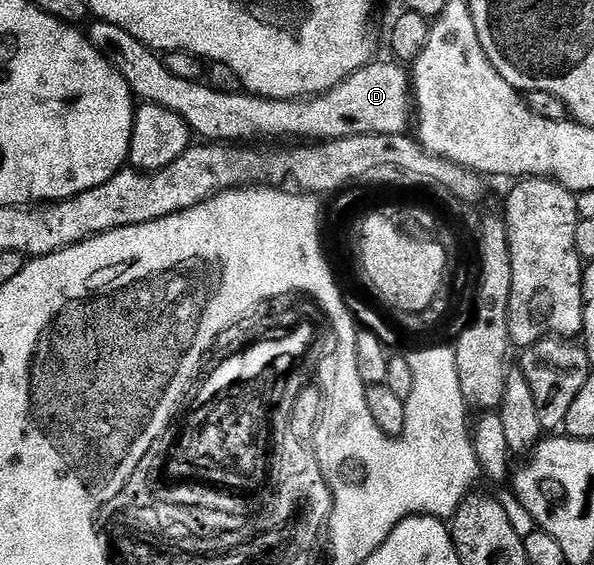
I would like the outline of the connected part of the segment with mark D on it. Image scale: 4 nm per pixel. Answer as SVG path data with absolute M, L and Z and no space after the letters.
M96 19L91 22L93 25L86 29L86 36L88 41L92 46L96 48L104 56L105 59L112 65L112 68L116 70L119 74L119 77L123 81L124 85L128 87L132 91L133 94L137 98L140 97L147 103L149 106L157 105L160 109L169 109L172 113L177 113L178 116L181 117L183 124L187 126L189 130L193 134L196 133L197 138L207 139L212 143L244 143L247 137L304 137L300 139L311 139L316 143L323 143L325 141L337 141L338 139L342 139L343 137L353 137L354 135L362 135L363 133L390 133L393 135L400 135L405 132L404 129L409 128L410 125L410 77L407 72L404 73L400 69L391 69L388 65L375 65L375 63L369 64L367 67L361 67L357 69L355 72L350 72L346 77L340 79L336 82L335 85L330 89L325 89L324 92L315 94L310 97L306 97L303 99L285 99L283 97L257 97L247 91L239 91L240 93L223 93L220 89L211 89L210 86L204 85L205 83L201 83L200 81L187 81L186 79L178 79L178 75L170 75L166 71L166 67L164 66L163 60L153 50L149 49L147 45L144 45L140 41L136 41L134 39L134 35L130 35L126 31L122 31L122 27L118 27L117 25L111 25L110 23L106 23L105 21Z

